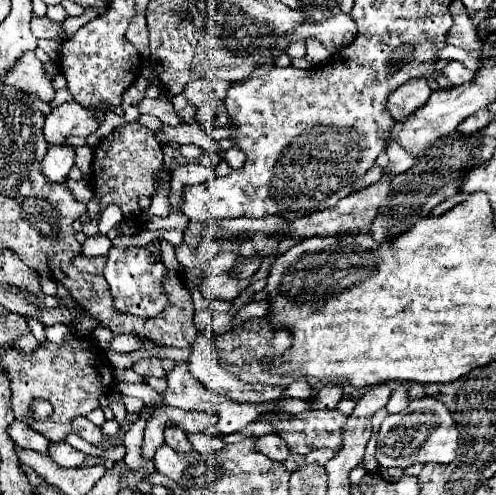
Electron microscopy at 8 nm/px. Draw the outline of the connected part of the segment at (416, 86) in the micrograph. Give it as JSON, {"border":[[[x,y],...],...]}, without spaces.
{"border":[[[413,79],[413,81],[407,81],[405,85],[401,85],[399,89],[395,89],[387,97],[385,109],[393,119],[399,121],[401,117],[413,113],[413,109],[419,109],[421,105],[425,105],[429,95],[431,95],[431,89],[429,89],[427,81],[425,79]]]}

